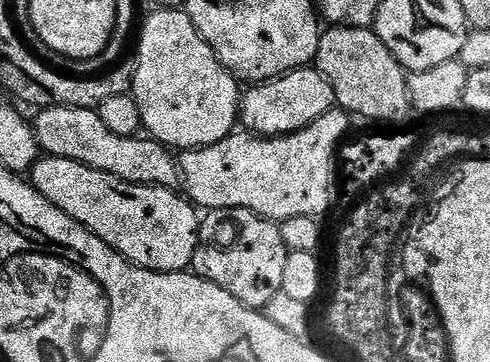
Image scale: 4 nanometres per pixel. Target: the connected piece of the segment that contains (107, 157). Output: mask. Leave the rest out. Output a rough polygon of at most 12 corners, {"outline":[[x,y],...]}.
{"outline":[[51,105],[38,149],[145,187],[179,186],[171,148],[108,133],[95,108]]}

